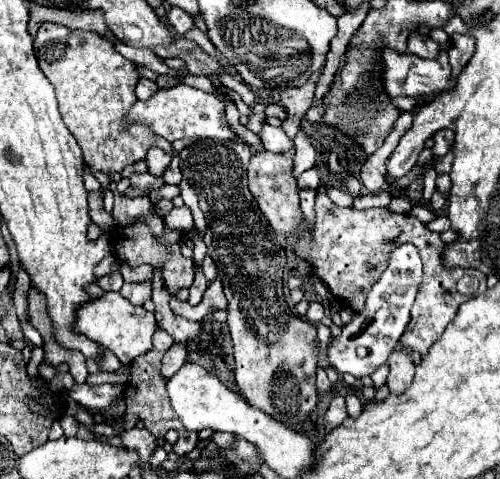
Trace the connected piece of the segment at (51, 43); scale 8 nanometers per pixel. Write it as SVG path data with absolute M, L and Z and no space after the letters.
M43 24L35 38L35 56L43 74L55 86L63 122L81 146L85 166L91 172L121 172L127 164L143 160L155 144L169 154L173 152L171 144L149 132L149 128L125 120L125 112L137 102L135 86L141 74L137 72L137 64L115 50L111 38L69 30L59 24Z

